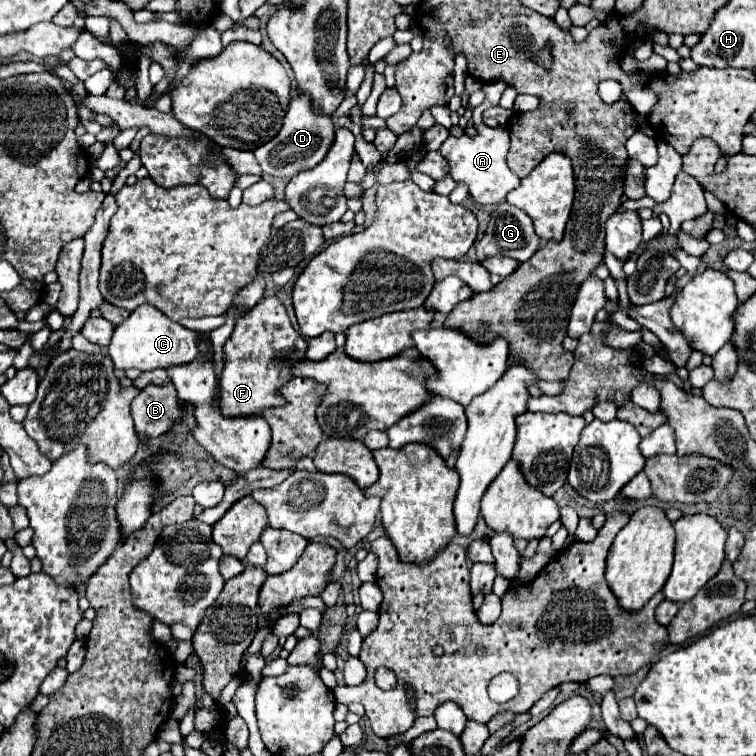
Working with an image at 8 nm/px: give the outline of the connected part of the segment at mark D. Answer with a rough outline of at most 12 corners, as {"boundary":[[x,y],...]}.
{"boundary":[[296,92],[280,132],[254,150],[262,172],[292,178],[324,160],[334,120]]}

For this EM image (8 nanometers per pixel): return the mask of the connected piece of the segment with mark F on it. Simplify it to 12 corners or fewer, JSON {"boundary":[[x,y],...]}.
{"boundary":[[276,296],[224,344],[220,410],[260,414],[308,342]]}

